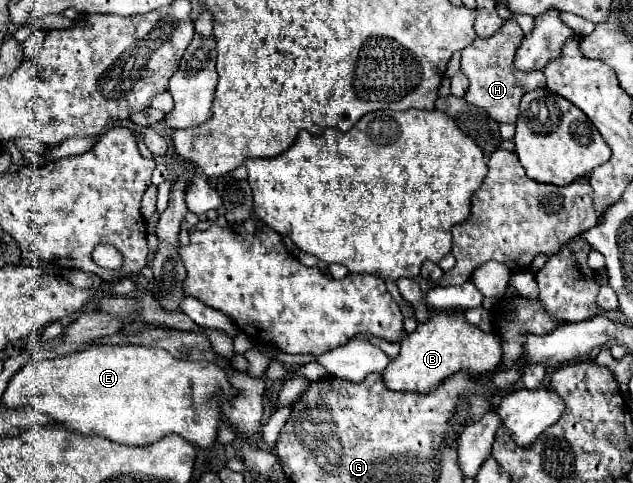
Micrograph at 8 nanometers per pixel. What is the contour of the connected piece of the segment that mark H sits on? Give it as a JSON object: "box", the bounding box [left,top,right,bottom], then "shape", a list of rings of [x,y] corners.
{"box":[462,18,546,124],"shape":[[[510,18],[494,36],[476,38],[466,50],[462,50],[462,72],[470,80],[470,88],[464,98],[468,104],[486,110],[496,122],[514,124],[520,98],[530,90],[546,88],[546,78],[542,72],[522,72],[514,68],[514,54],[522,42],[522,36],[524,32],[520,30],[518,22]]]}

